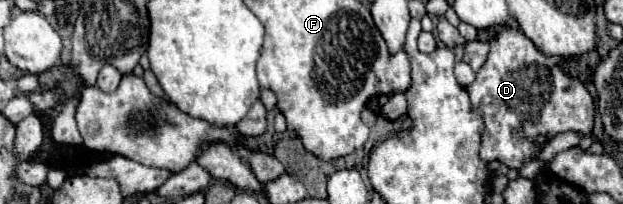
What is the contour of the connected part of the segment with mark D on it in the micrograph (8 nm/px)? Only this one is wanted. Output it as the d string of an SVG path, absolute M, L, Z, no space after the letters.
M511 26L501 28L501 32L489 42L489 46L491 50L487 62L477 72L475 82L467 86L471 106L483 118L481 148L479 148L481 162L487 164L491 160L499 160L507 168L519 168L531 160L531 154L539 152L539 148L531 142L531 138L535 138L537 134L547 134L551 138L569 130L581 132L585 136L591 134L593 118L595 118L593 100L587 88L583 86L583 82L565 70L565 66L571 62L569 58L545 56L519 28L511 28Z

